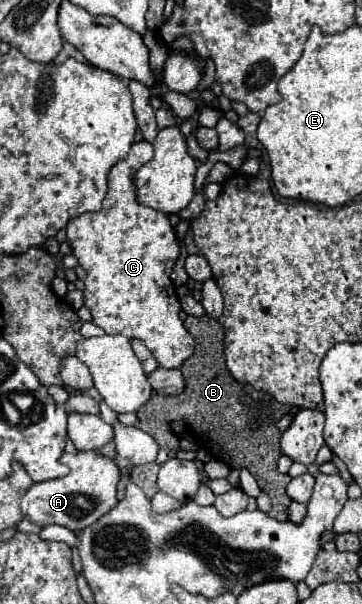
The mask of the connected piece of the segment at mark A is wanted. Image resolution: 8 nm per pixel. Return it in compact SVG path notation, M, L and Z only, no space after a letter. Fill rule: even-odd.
M96 450L76 454L66 452L60 460L70 468L68 476L32 484L22 496L22 514L38 526L60 524L72 532L78 532L94 524L118 504L118 482L122 478L122 470L112 458L106 458Z

